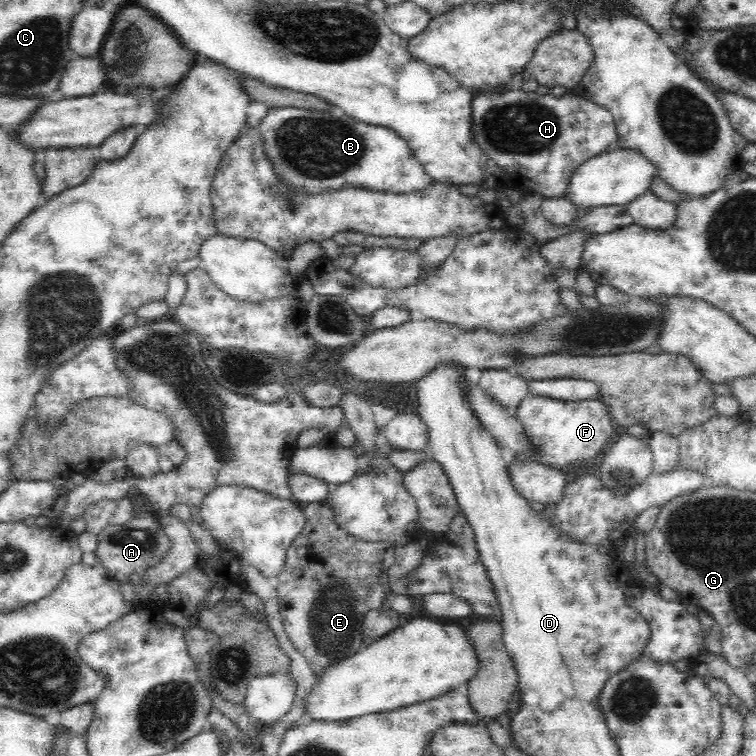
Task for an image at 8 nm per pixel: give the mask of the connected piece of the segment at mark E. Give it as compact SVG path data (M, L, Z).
M330 496L321 502L308 504L303 515L305 525L287 548L286 565L278 576L277 599L280 618L290 642L304 656L318 678L331 664L339 663L364 647L364 616L380 608L385 601L386 590L380 582L380 576L387 574L394 565L397 545L386 541L364 543L351 537L338 527Z

